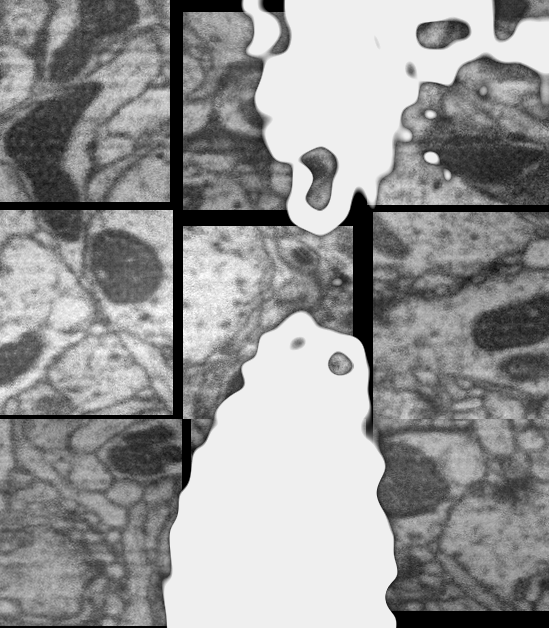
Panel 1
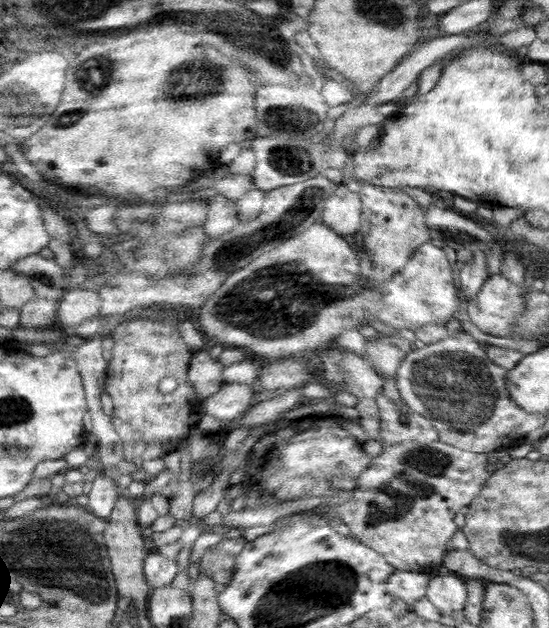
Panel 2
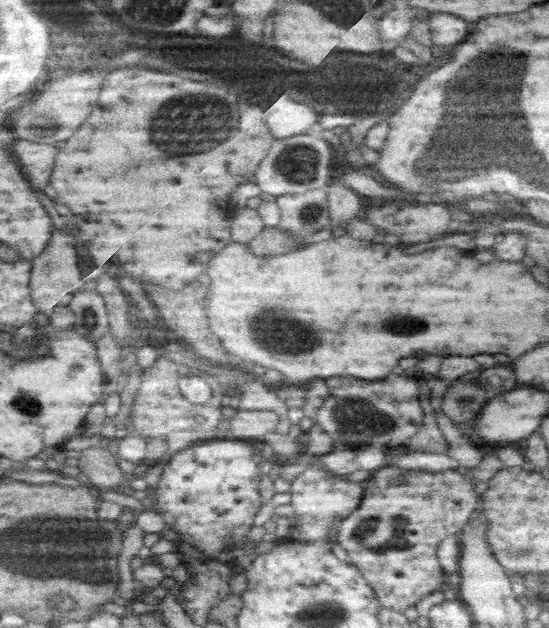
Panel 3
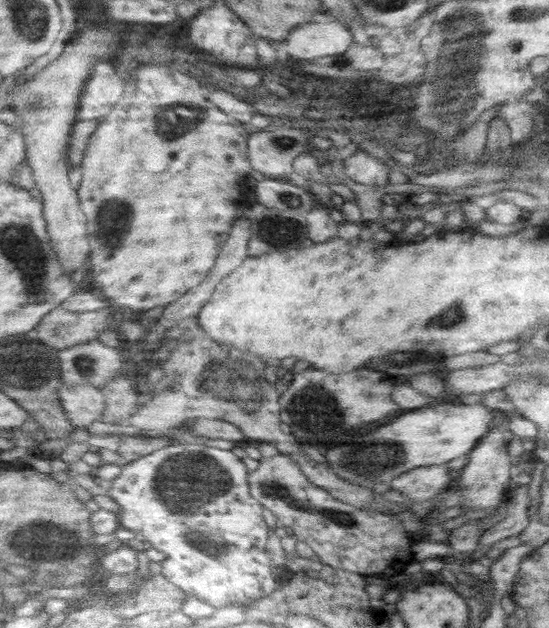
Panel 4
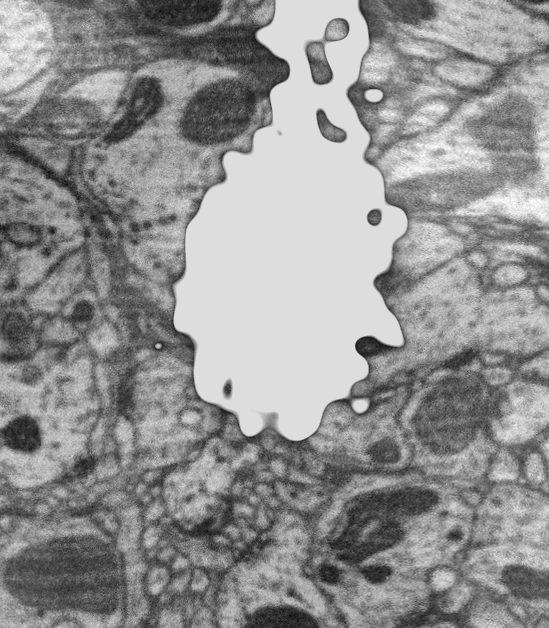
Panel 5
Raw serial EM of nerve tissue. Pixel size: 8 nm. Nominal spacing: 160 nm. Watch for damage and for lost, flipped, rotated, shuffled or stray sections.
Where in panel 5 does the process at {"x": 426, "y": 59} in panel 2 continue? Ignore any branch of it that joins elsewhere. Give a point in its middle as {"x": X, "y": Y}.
{"x": 433, "y": 87}

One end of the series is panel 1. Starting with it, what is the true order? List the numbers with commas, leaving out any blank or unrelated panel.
1, 4, 3, 5, 2

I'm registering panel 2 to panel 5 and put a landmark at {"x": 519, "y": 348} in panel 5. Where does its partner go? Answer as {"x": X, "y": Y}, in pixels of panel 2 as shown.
{"x": 515, "y": 340}

